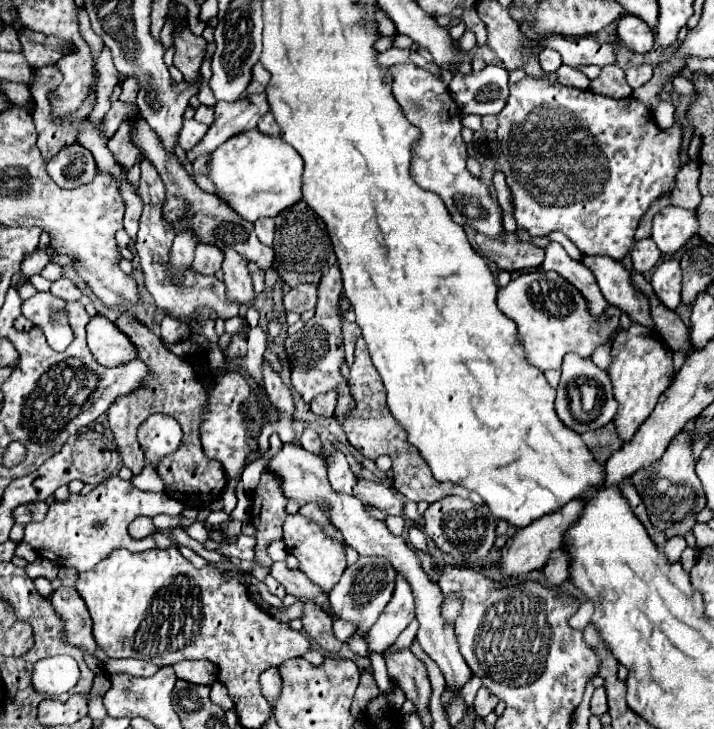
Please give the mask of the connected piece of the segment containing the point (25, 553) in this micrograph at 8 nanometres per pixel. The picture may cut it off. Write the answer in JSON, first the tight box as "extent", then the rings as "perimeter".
{"extent":[15,541,37,563],"perimeter":[[[22,541],[18,545],[15,550],[17,556],[25,559],[28,563],[32,563],[37,558],[37,552],[29,544]]]}

